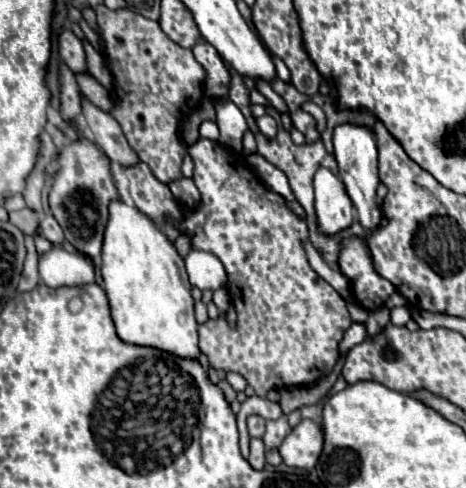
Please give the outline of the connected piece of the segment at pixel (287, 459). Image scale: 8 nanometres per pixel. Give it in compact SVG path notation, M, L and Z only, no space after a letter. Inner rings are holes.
M302 420L290 432L290 436L286 436L286 440L282 442L282 446L278 450L280 450L284 464L310 470L318 462L322 444L324 444L322 426L314 420Z

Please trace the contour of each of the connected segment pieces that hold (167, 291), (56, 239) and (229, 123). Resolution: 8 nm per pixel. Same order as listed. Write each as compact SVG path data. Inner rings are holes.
M122 198L112 200L108 206L108 224L102 242L102 264L100 264L104 290L110 300L112 320L116 324L116 334L130 344L152 346L176 354L180 358L198 358L198 322L194 318L194 298L190 294L192 284L184 268L184 258L178 254L176 246L166 238L166 234L154 224L152 218L142 214L136 206L126 204Z
M46 214L40 222L40 228L42 228L42 234L44 238L48 238L52 244L62 244L64 242L64 234L62 234L62 228L60 224L56 222L56 218L52 214Z
M230 100L216 102L216 124L220 128L220 144L226 146L234 154L242 154L242 136L248 130L246 118L240 112L238 106L234 106Z

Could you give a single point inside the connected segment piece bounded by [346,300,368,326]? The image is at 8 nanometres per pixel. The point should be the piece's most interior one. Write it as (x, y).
(358, 314)

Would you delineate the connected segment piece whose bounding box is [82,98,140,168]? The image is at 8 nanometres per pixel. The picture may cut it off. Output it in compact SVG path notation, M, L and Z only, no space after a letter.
M84 98L82 106L84 106L86 124L88 124L90 132L94 134L92 138L96 142L96 146L110 158L110 162L116 162L122 168L136 166L140 162L140 158L134 154L134 150L126 142L126 136L122 134L122 128L118 126L118 122L110 114L98 110L86 98Z

